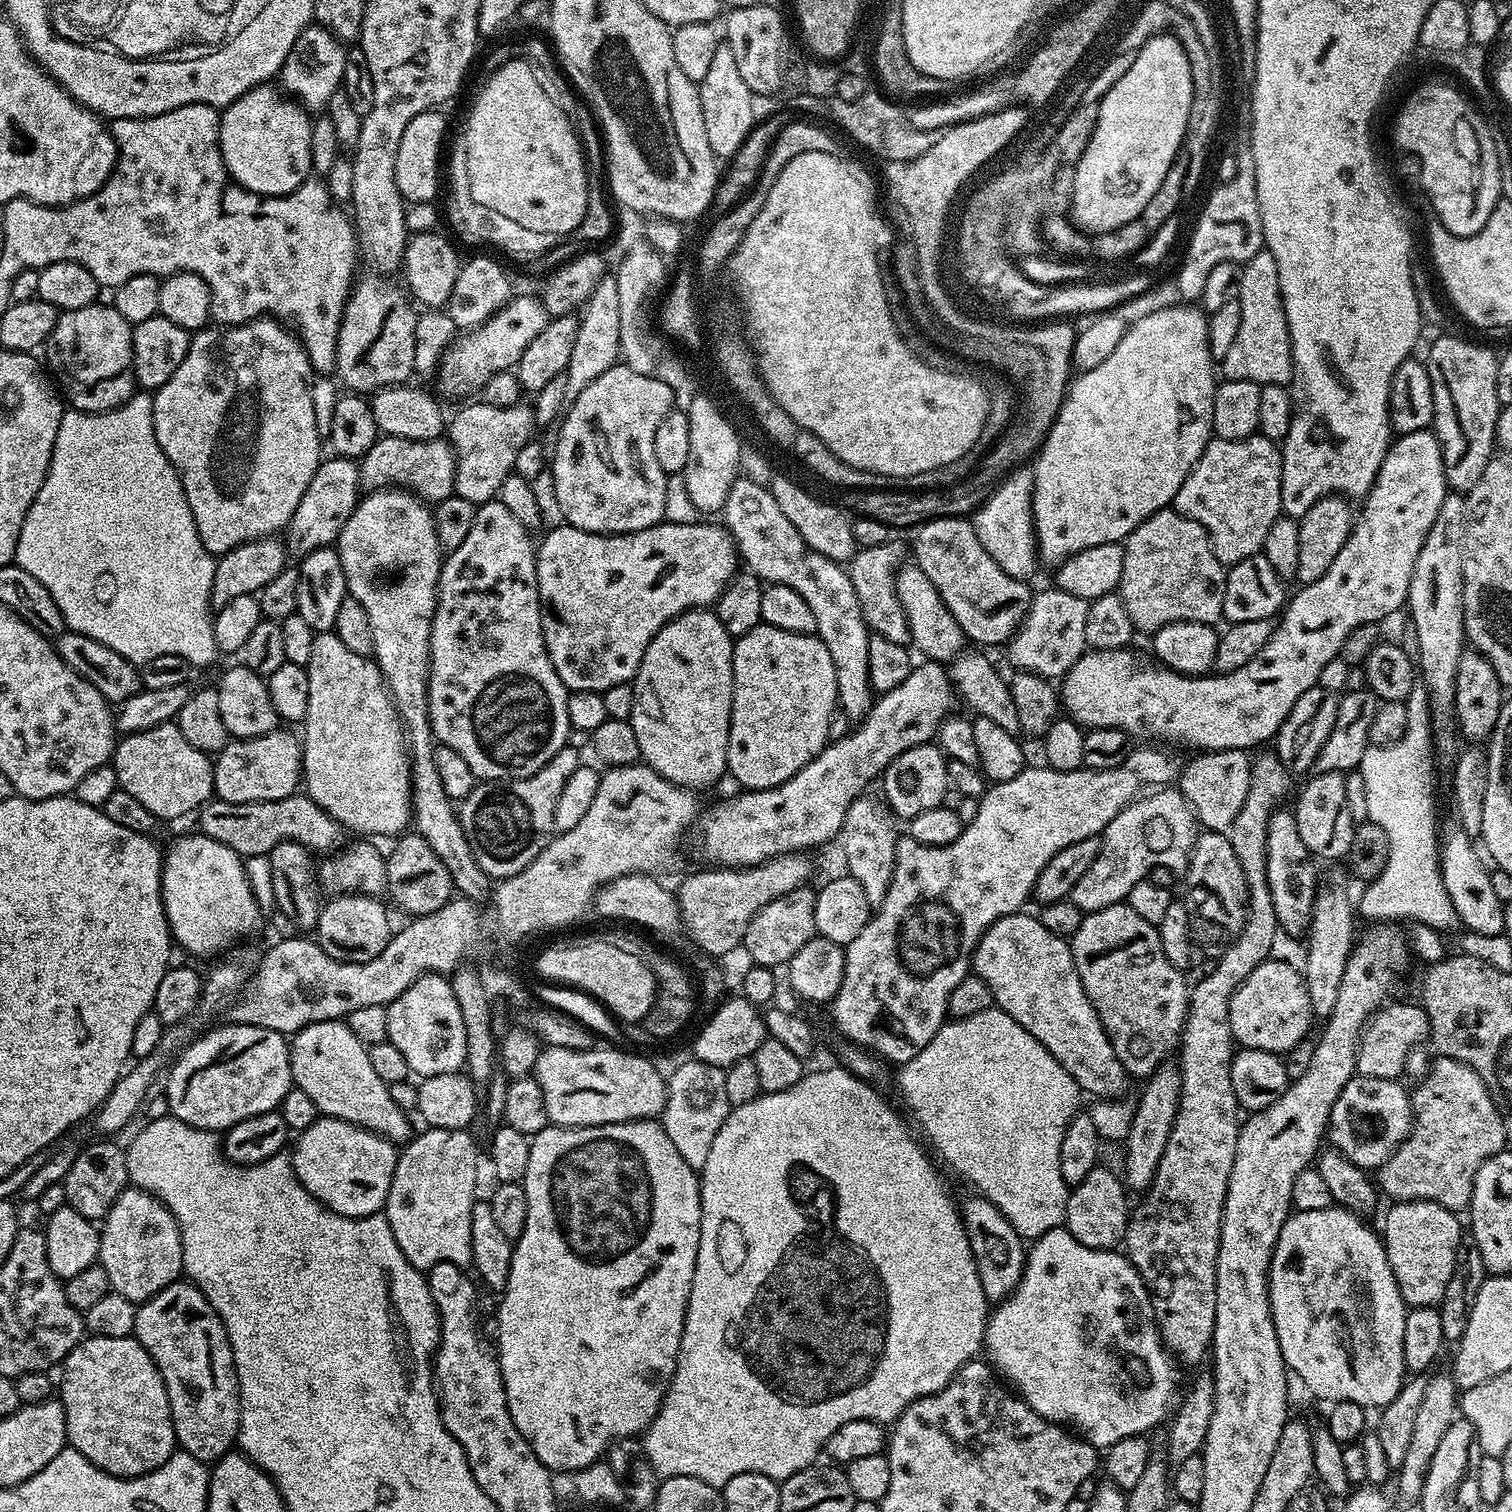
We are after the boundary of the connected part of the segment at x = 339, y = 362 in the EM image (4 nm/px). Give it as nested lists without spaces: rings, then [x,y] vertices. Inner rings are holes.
[[[371,275],[365,280],[355,281],[344,307],[336,339],[334,372],[339,383],[343,387],[345,384],[348,387],[345,389],[352,394],[371,394],[382,388],[407,385],[411,381],[408,379],[416,372],[414,326],[418,315],[417,309],[403,291],[400,293],[388,281],[391,279]]]

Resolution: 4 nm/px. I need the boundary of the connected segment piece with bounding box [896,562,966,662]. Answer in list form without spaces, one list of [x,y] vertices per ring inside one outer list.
[[[905,563],[897,571],[896,593],[898,594],[898,602],[902,602],[906,622],[910,626],[911,647],[917,653],[920,651],[924,655],[921,657],[932,662],[951,662],[965,651],[964,631],[958,626],[958,622],[954,622],[954,614],[950,614],[946,602],[942,602],[938,590],[934,590],[930,578],[926,578],[926,574],[922,574],[922,570],[916,567],[915,563]]]

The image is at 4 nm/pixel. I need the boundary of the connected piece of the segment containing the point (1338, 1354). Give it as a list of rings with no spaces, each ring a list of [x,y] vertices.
[[[1331,1206],[1326,1209],[1310,1210],[1289,1215],[1278,1234],[1276,1248],[1272,1251],[1272,1261],[1268,1267],[1268,1297],[1272,1307],[1274,1330],[1278,1334],[1278,1346],[1282,1350],[1284,1366],[1293,1377],[1296,1376],[1317,1396],[1325,1402],[1347,1402],[1360,1404],[1365,1410],[1379,1410],[1390,1403],[1406,1381],[1406,1369],[1403,1360],[1403,1334],[1405,1333],[1406,1307],[1402,1294],[1398,1290],[1398,1282],[1394,1278],[1394,1270],[1390,1270],[1390,1262],[1386,1258],[1384,1242],[1379,1231],[1372,1232],[1368,1224],[1363,1224],[1361,1217],[1346,1207]]]

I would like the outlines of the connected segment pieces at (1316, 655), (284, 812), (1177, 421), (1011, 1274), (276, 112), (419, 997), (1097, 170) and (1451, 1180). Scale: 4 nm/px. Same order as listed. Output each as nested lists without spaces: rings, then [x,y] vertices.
[[[1423,428],[1417,432],[1411,432],[1405,436],[1397,435],[1395,439],[1389,443],[1388,453],[1382,462],[1382,466],[1376,475],[1376,481],[1368,495],[1363,497],[1364,513],[1359,513],[1358,519],[1352,525],[1352,532],[1348,535],[1348,540],[1338,551],[1338,556],[1334,558],[1334,562],[1330,563],[1330,568],[1326,570],[1326,574],[1317,581],[1297,587],[1296,597],[1289,599],[1285,603],[1282,611],[1278,616],[1276,632],[1270,638],[1270,642],[1266,642],[1266,646],[1262,646],[1262,650],[1258,650],[1258,654],[1254,654],[1254,658],[1250,658],[1250,662],[1246,662],[1246,666],[1238,666],[1238,670],[1233,672],[1222,672],[1219,674],[1205,674],[1203,676],[1183,676],[1180,672],[1174,672],[1170,668],[1161,666],[1159,663],[1151,662],[1147,664],[1144,660],[1139,660],[1132,653],[1131,647],[1119,648],[1118,650],[1088,650],[1083,656],[1078,658],[1078,662],[1074,662],[1074,666],[1062,678],[1062,708],[1064,708],[1069,717],[1075,720],[1077,724],[1085,729],[1094,728],[1117,728],[1123,732],[1127,732],[1129,737],[1138,739],[1140,742],[1164,742],[1160,740],[1181,740],[1184,744],[1189,744],[1194,750],[1207,750],[1209,752],[1224,750],[1252,750],[1255,744],[1264,744],[1275,737],[1276,732],[1282,726],[1282,722],[1286,722],[1286,718],[1290,714],[1290,710],[1294,710],[1294,702],[1298,702],[1298,698],[1302,698],[1302,694],[1306,694],[1306,690],[1317,687],[1322,674],[1322,666],[1326,666],[1326,662],[1337,659],[1342,650],[1342,642],[1346,642],[1346,634],[1350,634],[1350,630],[1358,630],[1358,626],[1363,624],[1380,624],[1384,619],[1389,619],[1393,613],[1388,609],[1388,598],[1386,598],[1386,570],[1376,570],[1372,572],[1372,564],[1376,566],[1414,566],[1414,562],[1418,562],[1418,550],[1422,550],[1422,542],[1426,542],[1426,534],[1430,534],[1430,526],[1434,526],[1434,518],[1438,518],[1438,509],[1442,506],[1444,497],[1449,491],[1448,483],[1444,477],[1444,467],[1442,466],[1442,450],[1435,432],[1428,428]]]
[[[306,794],[287,796],[270,802],[245,804],[213,798],[199,809],[199,816],[199,831],[214,838],[214,842],[222,842],[222,846],[230,846],[230,850],[234,850],[241,858],[268,856],[284,840],[300,843],[313,853],[328,854],[341,847],[342,825],[330,814],[326,814],[326,810],[322,810],[322,806],[318,806]]]
[[[1176,302],[1173,308],[1160,308],[1157,312],[1148,312],[1141,320],[1132,320],[1128,325],[1128,333],[1114,346],[1114,354],[1102,362],[1102,366],[1094,366],[1094,370],[1080,372],[1067,385],[1064,401],[1056,415],[1056,421],[1048,431],[1043,446],[1035,457],[1036,465],[1030,468],[1032,473],[1032,527],[1036,534],[1036,547],[1041,561],[1053,566],[1064,563],[1068,557],[1099,544],[1115,544],[1128,539],[1128,536],[1146,518],[1155,512],[1169,507],[1172,499],[1178,494],[1182,482],[1190,474],[1190,470],[1202,458],[1202,450],[1206,450],[1209,440],[1213,439],[1212,415],[1214,414],[1214,394],[1218,383],[1218,372],[1214,367],[1212,351],[1208,345],[1208,316],[1199,307],[1189,306],[1184,302]]]
[[[972,1194],[965,1204],[959,1205],[958,1211],[964,1221],[966,1238],[978,1270],[978,1282],[982,1282],[982,1294],[989,1305],[998,1305],[1013,1292],[1022,1278],[1026,1259],[1025,1241],[1015,1226],[1000,1213],[998,1206],[991,1204],[985,1196]]]
[[[271,83],[259,84],[259,86],[252,88],[246,94],[242,94],[233,104],[229,104],[227,108],[220,112],[220,153],[228,175],[232,177],[235,183],[241,184],[247,192],[257,192],[259,196],[285,196],[290,194],[299,184],[309,179],[312,172],[312,159],[310,158],[312,122],[313,117],[295,99],[289,98],[279,87],[273,86]]]
[[[429,974],[418,978],[394,1002],[387,1005],[388,1038],[398,1050],[402,1050],[402,1058],[406,1058],[409,1073],[417,1077],[437,1076],[459,1072],[464,1068],[466,1058],[466,1026],[462,1026],[462,1010],[458,1010],[458,998],[454,998],[451,983],[443,975]]]
[[[1172,34],[1151,36],[1141,46],[1134,64],[1122,78],[1110,87],[1098,103],[1097,124],[1085,152],[1075,161],[1076,176],[1071,177],[1072,224],[1088,234],[1105,234],[1126,226],[1146,210],[1147,204],[1166,176],[1175,155],[1182,150],[1190,118],[1191,99],[1194,98],[1194,82],[1186,50]]]
[[[1440,1056],[1432,1064],[1432,1069],[1424,1076],[1424,1081],[1412,1088],[1412,1130],[1397,1150],[1378,1169],[1381,1193],[1389,1196],[1389,1201],[1429,1200],[1446,1206],[1452,1212],[1460,1214],[1471,1205],[1474,1178],[1488,1156],[1505,1151],[1504,1118],[1489,1085],[1470,1066],[1452,1060],[1449,1056]]]

